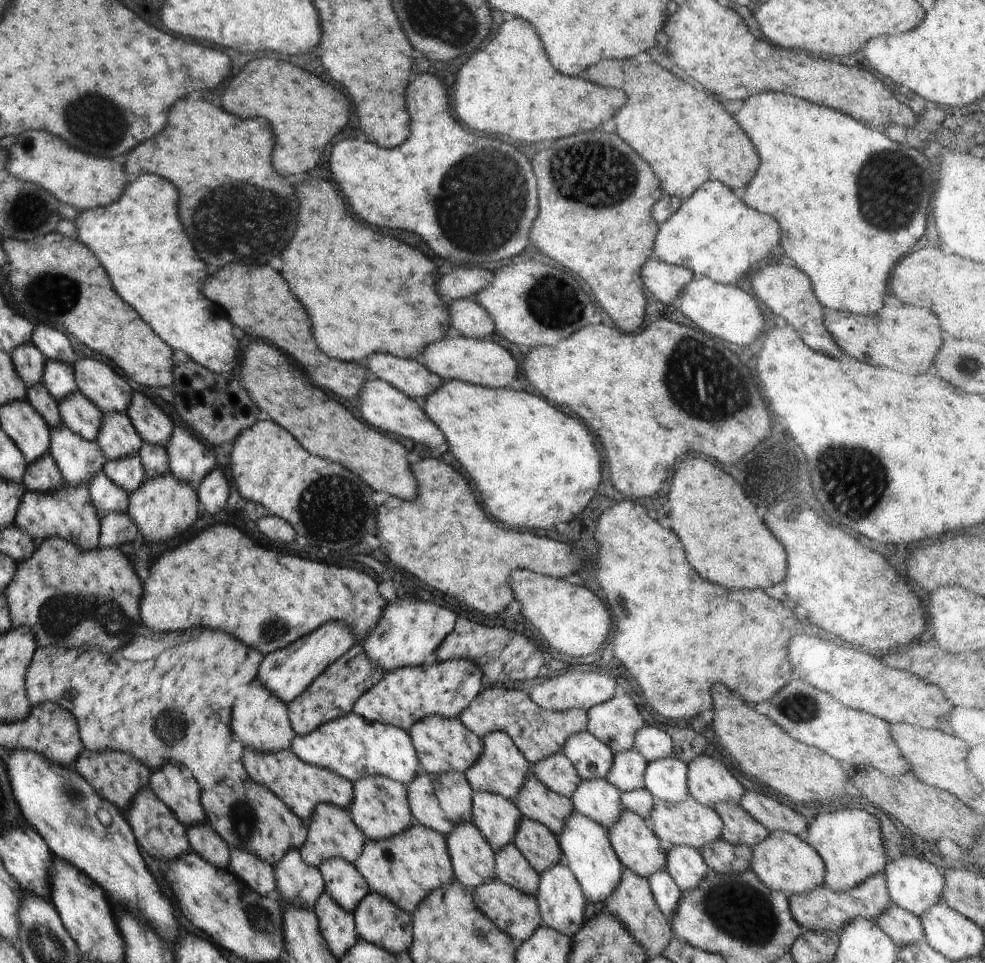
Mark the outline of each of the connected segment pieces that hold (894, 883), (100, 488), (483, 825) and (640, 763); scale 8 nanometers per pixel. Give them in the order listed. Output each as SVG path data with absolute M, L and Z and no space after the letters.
M902 854L900 858L896 858L892 862L887 861L883 871L891 902L900 906L900 908L904 908L904 910L908 910L914 916L922 916L928 908L942 899L944 876L942 876L942 872L938 870L934 861L926 861L912 855Z
M104 470L96 472L90 478L88 492L90 492L90 502L94 504L101 518L110 512L127 512L128 510L129 495L124 492L124 488L116 486L104 474Z
M474 792L472 822L494 851L514 840L517 824L524 817L510 801L494 792Z
M630 748L628 752L613 754L612 768L605 779L616 786L621 793L640 790L645 787L646 767L647 762L644 756L636 748Z

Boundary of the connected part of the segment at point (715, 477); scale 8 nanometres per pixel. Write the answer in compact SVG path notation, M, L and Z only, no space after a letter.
M686 458L680 462L670 484L670 526L678 534L690 566L710 582L718 582L724 588L762 588L774 586L784 580L786 574L786 554L780 542L768 532L764 522L758 518L754 504L744 496L742 488L734 478L730 478L720 466L704 458Z

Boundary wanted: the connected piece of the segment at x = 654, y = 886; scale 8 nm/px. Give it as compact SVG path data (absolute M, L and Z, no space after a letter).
M658 870L654 872L650 878L647 879L649 882L652 896L660 908L660 912L669 920L674 918L676 910L678 910L678 904L680 904L680 898L682 893L680 888L676 886L676 882L672 880L672 876L666 870Z

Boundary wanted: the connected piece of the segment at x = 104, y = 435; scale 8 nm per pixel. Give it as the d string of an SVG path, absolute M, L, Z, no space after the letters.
M110 412L103 414L102 426L96 442L108 460L118 460L140 451L143 439L136 432L131 417L127 413Z

